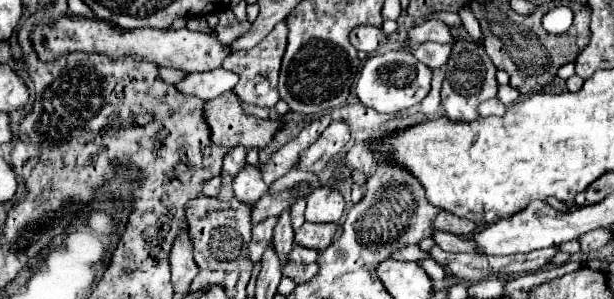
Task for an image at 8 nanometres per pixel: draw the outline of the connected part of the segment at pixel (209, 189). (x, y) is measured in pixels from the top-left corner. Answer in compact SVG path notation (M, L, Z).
M216 176L203 184L203 193L211 198L217 198L219 196L222 187L221 176Z

